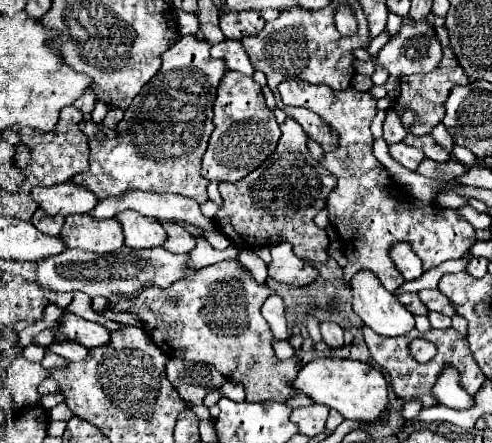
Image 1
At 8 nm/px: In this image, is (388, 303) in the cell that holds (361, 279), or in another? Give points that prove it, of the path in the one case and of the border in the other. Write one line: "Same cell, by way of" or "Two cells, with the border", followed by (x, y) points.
Same cell, by way of (376, 305)

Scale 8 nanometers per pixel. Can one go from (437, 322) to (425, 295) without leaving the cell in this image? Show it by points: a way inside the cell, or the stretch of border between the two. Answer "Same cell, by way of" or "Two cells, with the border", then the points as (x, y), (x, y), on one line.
Two cells, with the border (429, 311), (441, 312), (443, 315), (451, 317)

